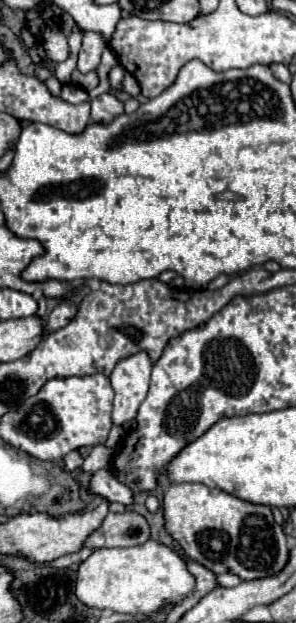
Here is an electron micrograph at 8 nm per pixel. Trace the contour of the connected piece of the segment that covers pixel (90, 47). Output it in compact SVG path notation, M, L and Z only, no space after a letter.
M87 32L87 36L83 36L83 46L79 50L77 70L83 72L83 74L95 70L101 62L101 52L103 50L105 50L103 40L99 40L99 36L95 36L93 32Z

